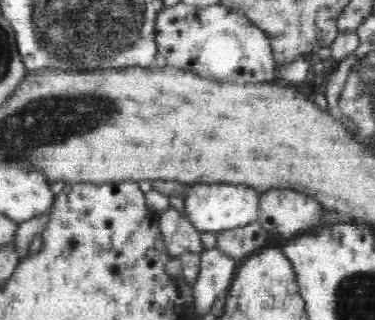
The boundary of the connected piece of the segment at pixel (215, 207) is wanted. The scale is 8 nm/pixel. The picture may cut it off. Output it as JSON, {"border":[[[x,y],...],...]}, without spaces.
{"border":[[[199,182],[185,184],[185,216],[200,232],[223,232],[253,223],[259,217],[260,192],[256,189],[237,184],[208,184]]]}

